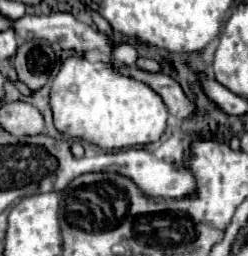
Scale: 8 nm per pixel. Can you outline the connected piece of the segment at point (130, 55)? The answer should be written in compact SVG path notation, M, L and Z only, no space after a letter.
M117 45L115 53L113 53L113 59L117 63L123 63L123 65L133 65L137 61L137 51L129 45Z

